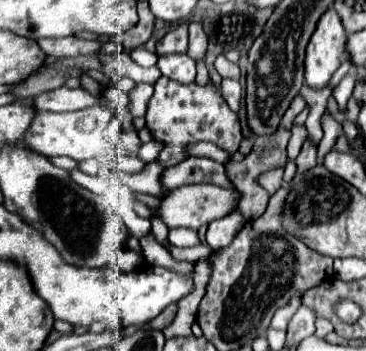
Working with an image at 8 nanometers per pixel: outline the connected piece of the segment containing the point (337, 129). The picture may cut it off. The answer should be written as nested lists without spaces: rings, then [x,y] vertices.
[[[328,115],[322,117],[322,129],[324,129],[324,137],[322,137],[320,145],[318,145],[318,159],[322,159],[322,157],[334,147],[336,139],[342,135],[342,125],[336,123],[336,121],[334,121],[332,117],[328,117]]]

